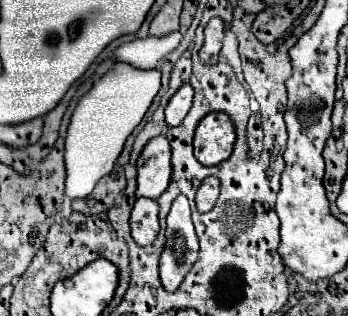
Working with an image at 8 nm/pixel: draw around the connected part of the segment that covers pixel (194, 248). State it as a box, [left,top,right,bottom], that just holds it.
[161,196,199,292]

